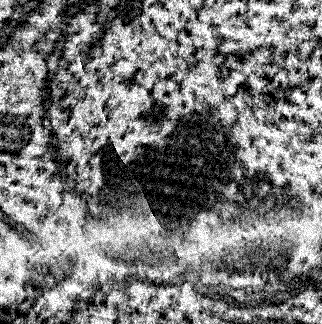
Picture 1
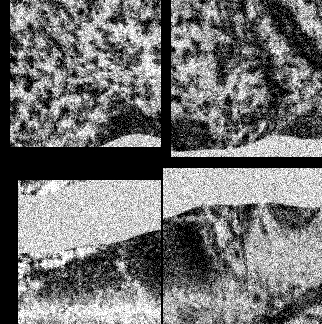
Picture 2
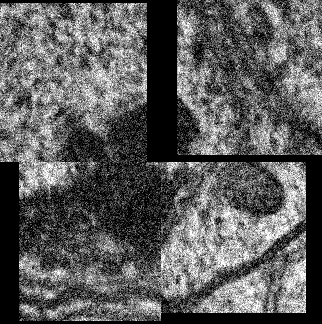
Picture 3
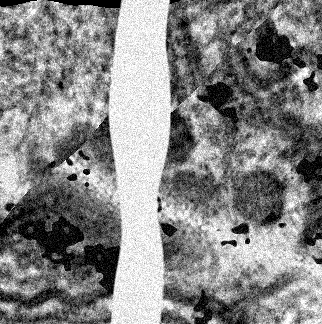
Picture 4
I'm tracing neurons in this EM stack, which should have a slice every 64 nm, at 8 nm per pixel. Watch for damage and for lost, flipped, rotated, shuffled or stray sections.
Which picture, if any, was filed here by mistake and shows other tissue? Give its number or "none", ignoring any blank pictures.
none

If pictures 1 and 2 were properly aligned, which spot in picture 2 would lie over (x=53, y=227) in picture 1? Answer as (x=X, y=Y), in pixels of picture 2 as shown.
(x=280, y=293)

